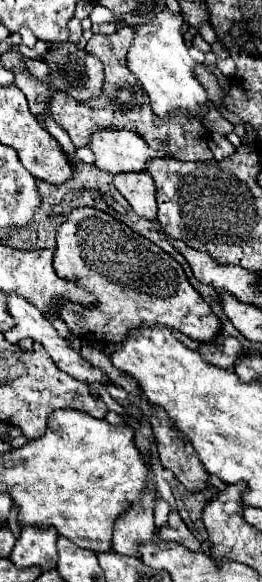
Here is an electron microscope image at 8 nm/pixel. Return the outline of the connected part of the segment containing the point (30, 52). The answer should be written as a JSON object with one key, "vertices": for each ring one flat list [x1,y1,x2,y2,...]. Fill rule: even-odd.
{"vertices":[[39,40,33,48,28,48,24,44,18,45,19,52,26,58,39,59,48,51,48,43]]}

